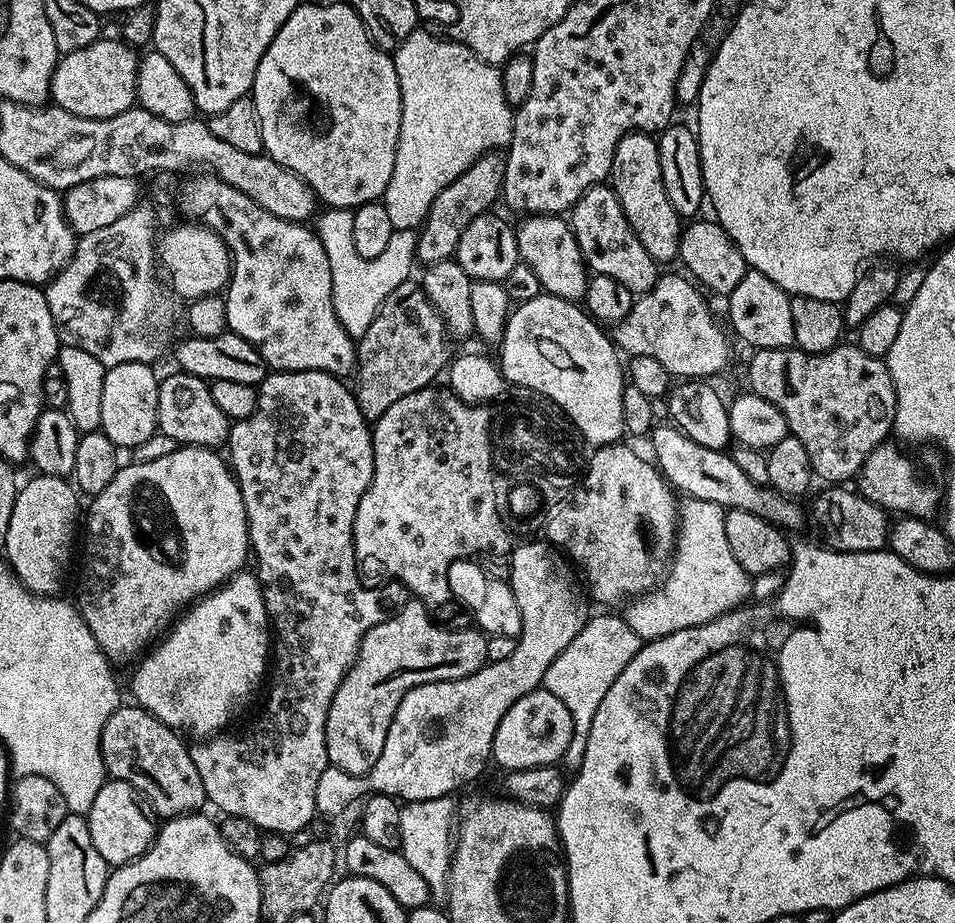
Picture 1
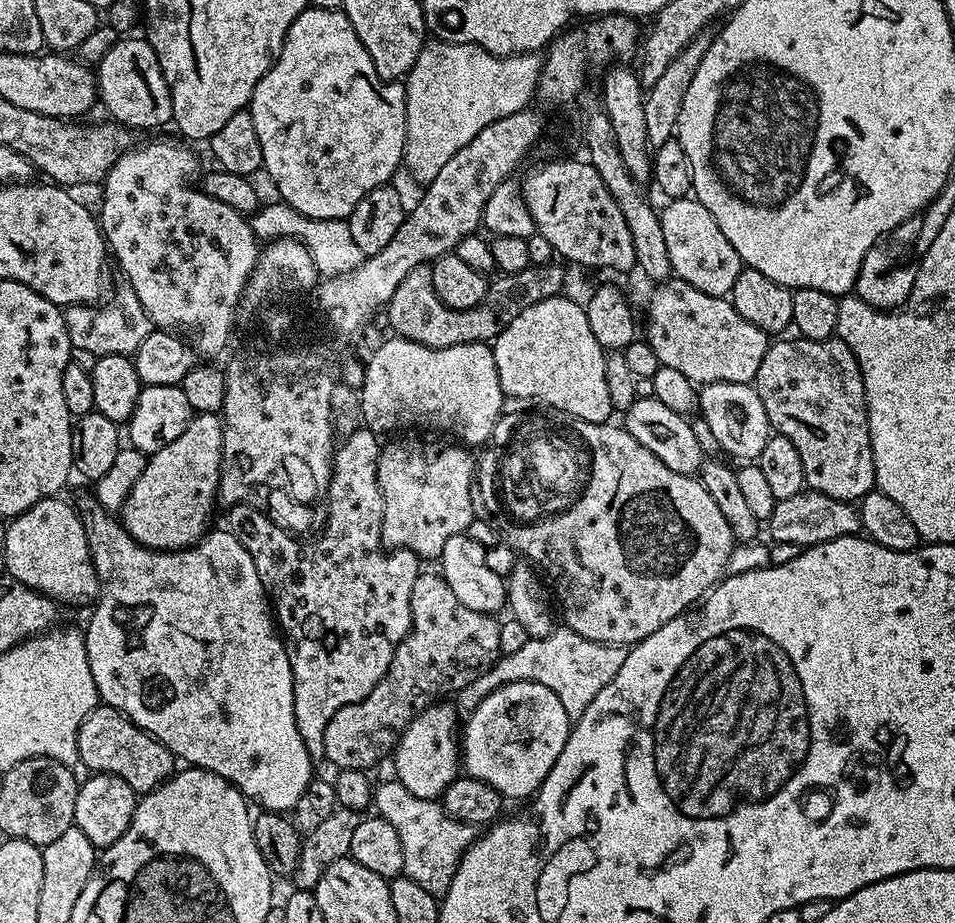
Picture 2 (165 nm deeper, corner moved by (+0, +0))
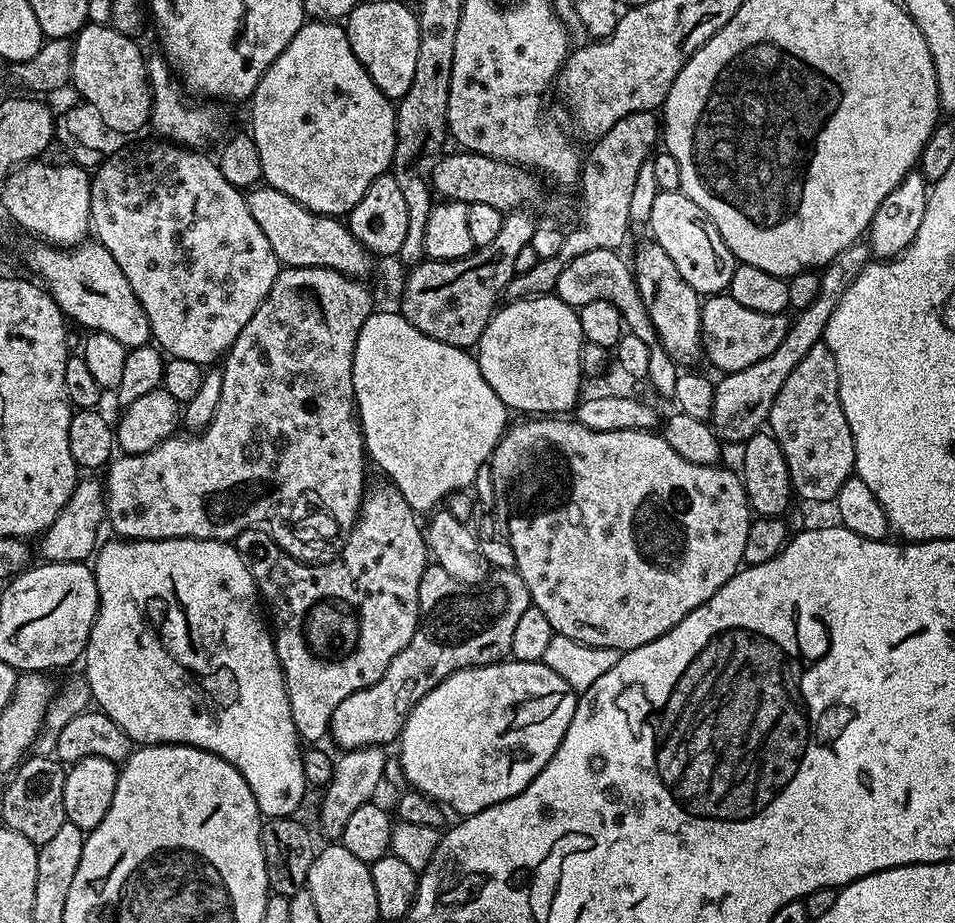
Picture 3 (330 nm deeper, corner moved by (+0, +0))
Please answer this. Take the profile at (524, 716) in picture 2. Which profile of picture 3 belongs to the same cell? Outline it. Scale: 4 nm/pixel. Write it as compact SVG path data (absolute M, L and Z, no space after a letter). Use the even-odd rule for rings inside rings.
M506 658L499 664L483 664L477 668L463 668L450 674L438 686L434 686L431 696L425 696L421 703L412 707L412 713L406 718L405 728L400 731L398 737L400 768L404 771L405 778L412 783L409 785L415 791L426 793L441 806L447 806L449 809L452 807L454 811L460 812L461 817L473 816L476 812L486 810L498 802L514 798L518 793L524 792L526 786L530 786L530 782L534 782L534 778L546 766L546 762L550 762L550 758L554 758L554 754L574 718L577 699L576 691L564 680L560 680L558 674L554 674L554 670L550 670L550 666L546 666L542 662L534 664Z

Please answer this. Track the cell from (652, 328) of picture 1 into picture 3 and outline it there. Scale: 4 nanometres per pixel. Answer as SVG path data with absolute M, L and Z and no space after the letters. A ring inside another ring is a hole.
M712 294L701 303L700 339L702 352L720 374L745 370L767 355L773 354L786 338L789 317L781 314L758 314L758 310L746 310L727 294Z

